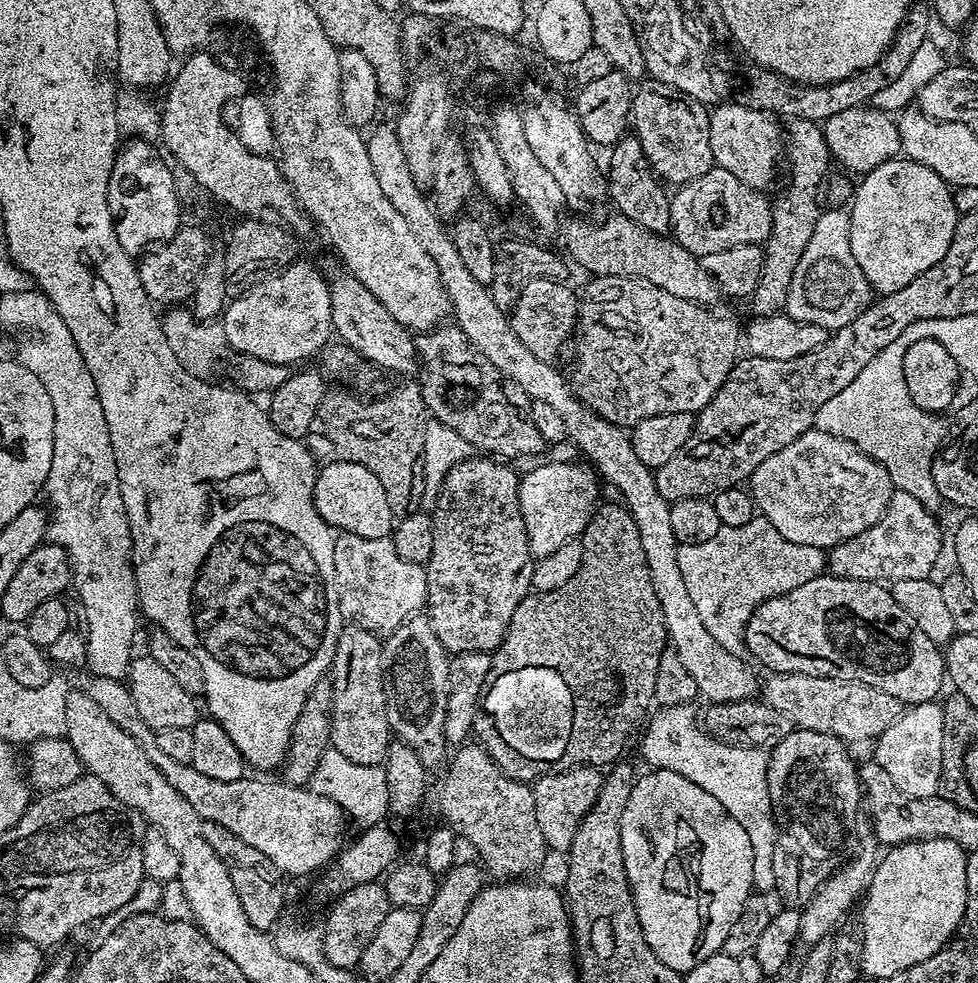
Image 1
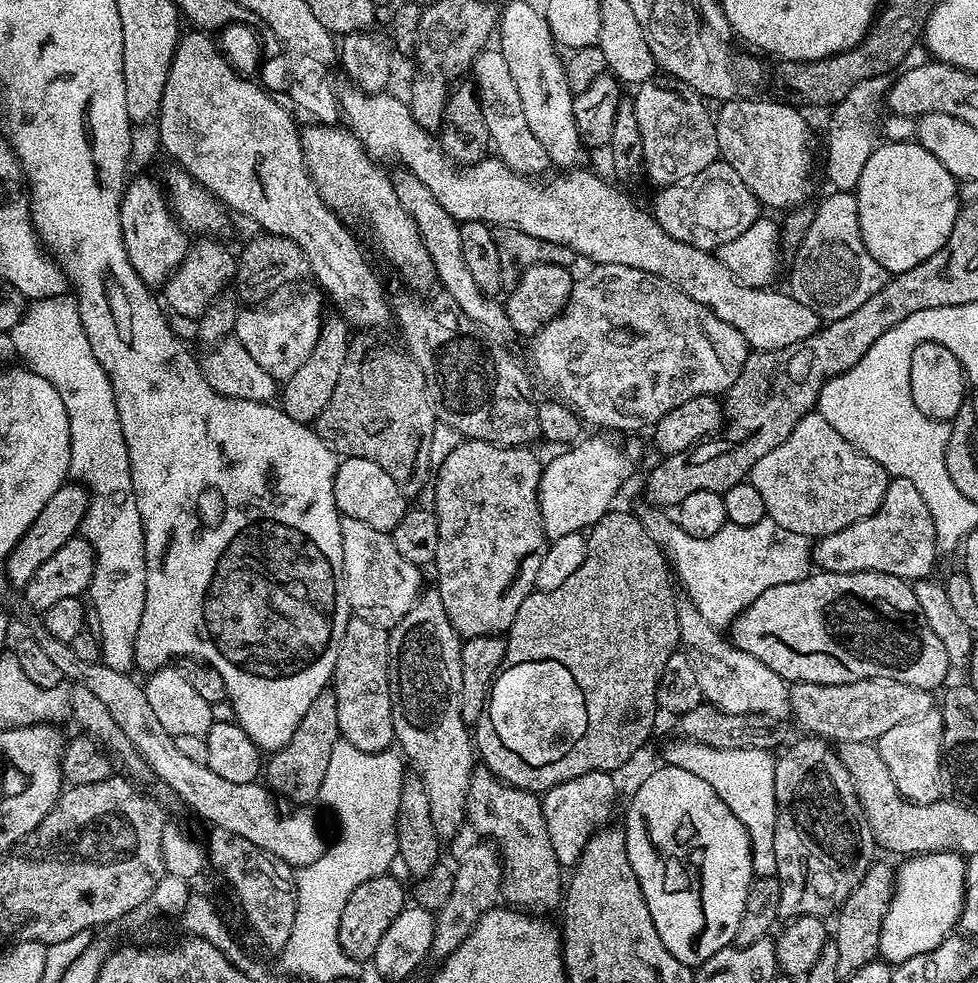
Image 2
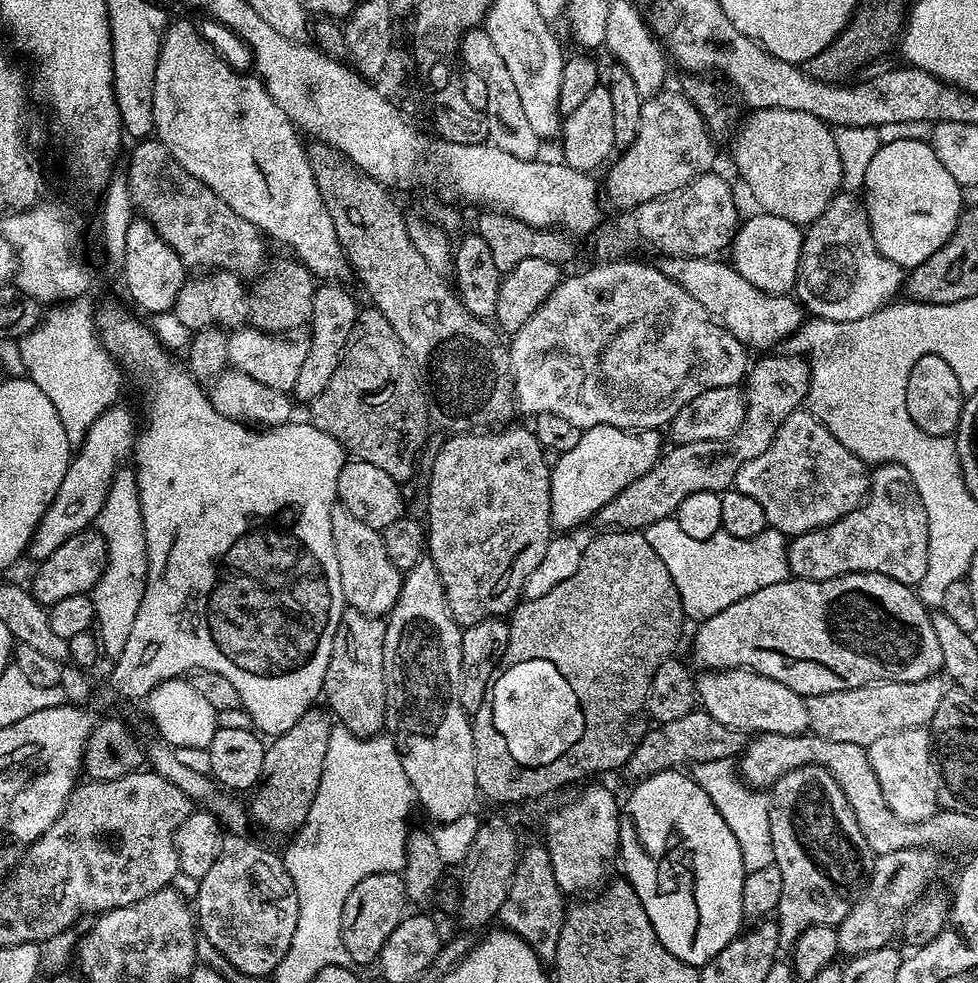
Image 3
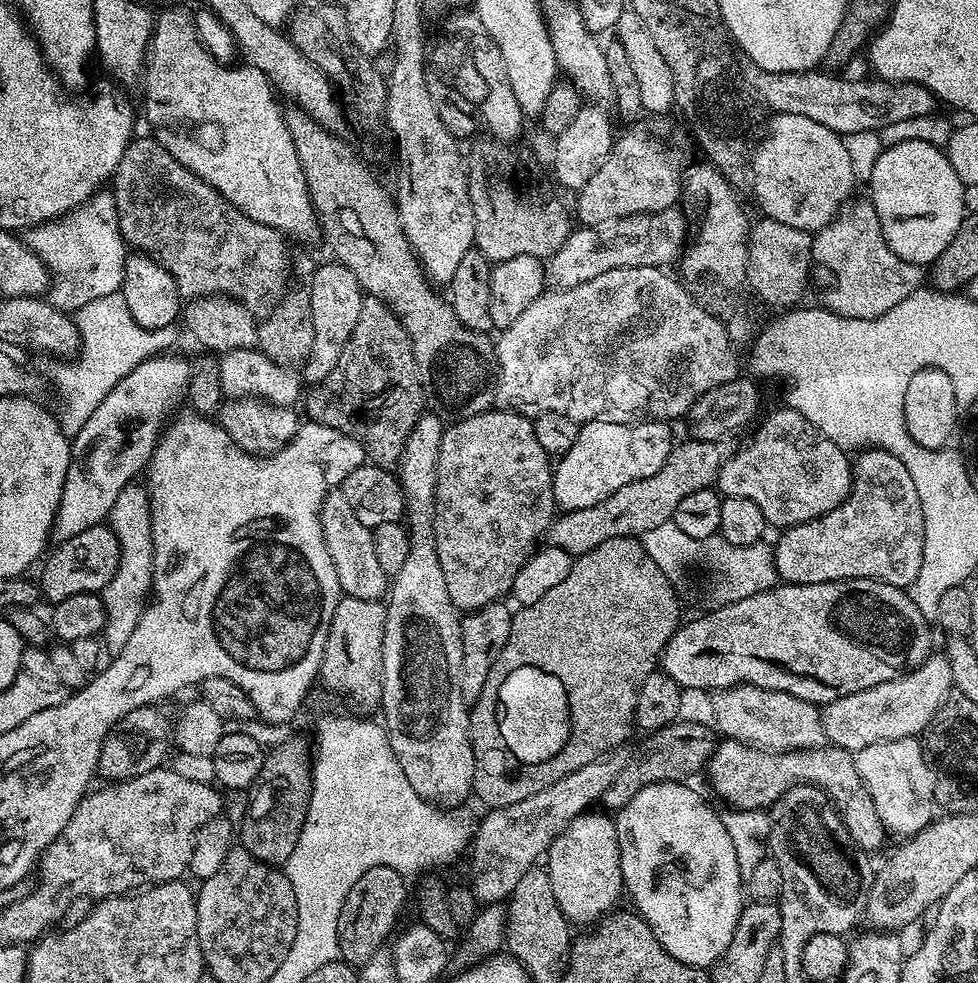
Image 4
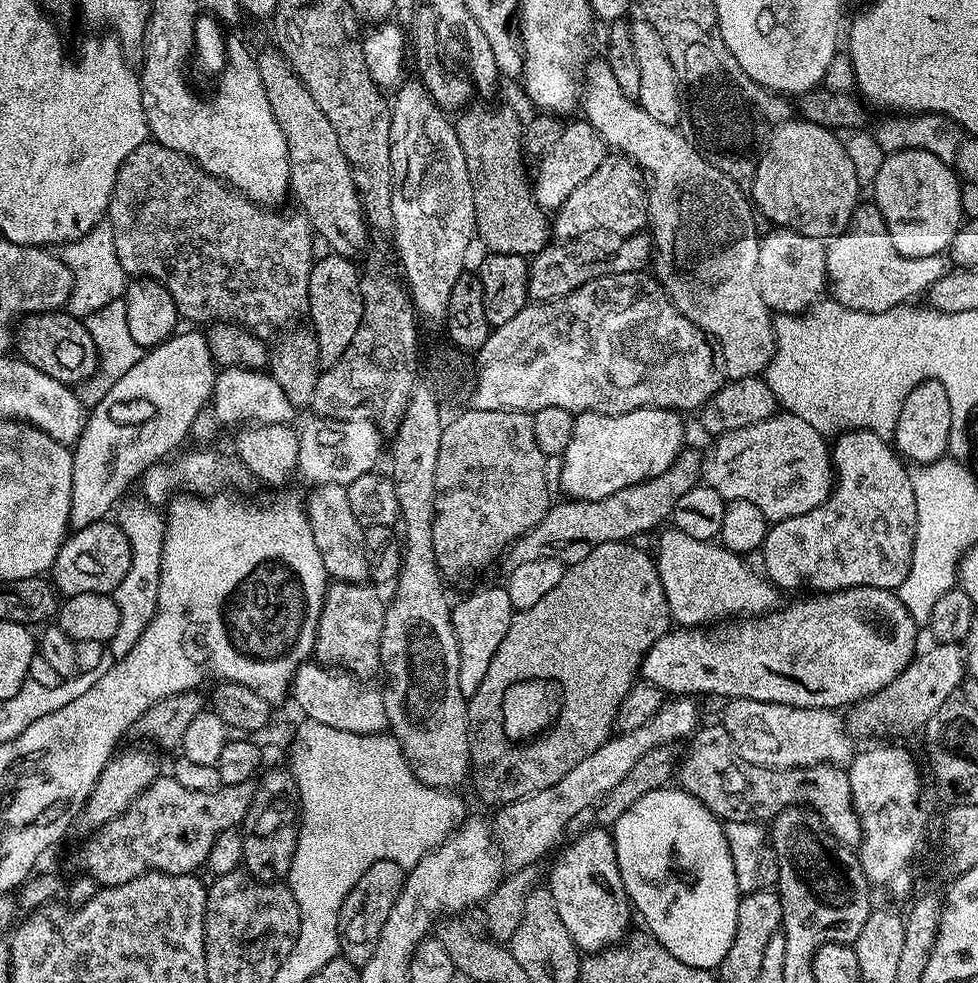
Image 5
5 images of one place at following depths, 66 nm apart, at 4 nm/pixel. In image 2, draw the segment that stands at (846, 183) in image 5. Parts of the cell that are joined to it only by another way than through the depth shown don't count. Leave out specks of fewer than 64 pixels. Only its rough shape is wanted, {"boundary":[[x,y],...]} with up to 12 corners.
{"boundary":[[748,98],[715,117],[723,163],[765,209],[791,210],[812,176],[799,107]]}

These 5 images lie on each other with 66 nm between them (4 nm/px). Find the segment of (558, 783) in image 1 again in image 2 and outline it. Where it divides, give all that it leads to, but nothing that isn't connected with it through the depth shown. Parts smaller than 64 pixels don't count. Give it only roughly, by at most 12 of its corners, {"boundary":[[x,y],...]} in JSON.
{"boundary":[[613,773],[570,778],[543,793],[550,846],[575,866],[611,821]]}

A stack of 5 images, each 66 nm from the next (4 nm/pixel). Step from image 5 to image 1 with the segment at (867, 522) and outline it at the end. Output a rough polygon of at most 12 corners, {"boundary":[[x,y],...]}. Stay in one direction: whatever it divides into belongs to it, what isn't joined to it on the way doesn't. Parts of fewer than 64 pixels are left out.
{"boundary":[[912,490],[834,545],[833,576],[927,577],[940,524]]}

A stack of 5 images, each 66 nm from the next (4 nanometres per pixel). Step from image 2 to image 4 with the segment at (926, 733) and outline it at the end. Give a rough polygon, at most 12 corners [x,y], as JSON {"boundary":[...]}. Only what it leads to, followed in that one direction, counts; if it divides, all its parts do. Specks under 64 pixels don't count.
{"boundary":[[917,737],[854,753],[885,833],[917,836],[937,811]]}

